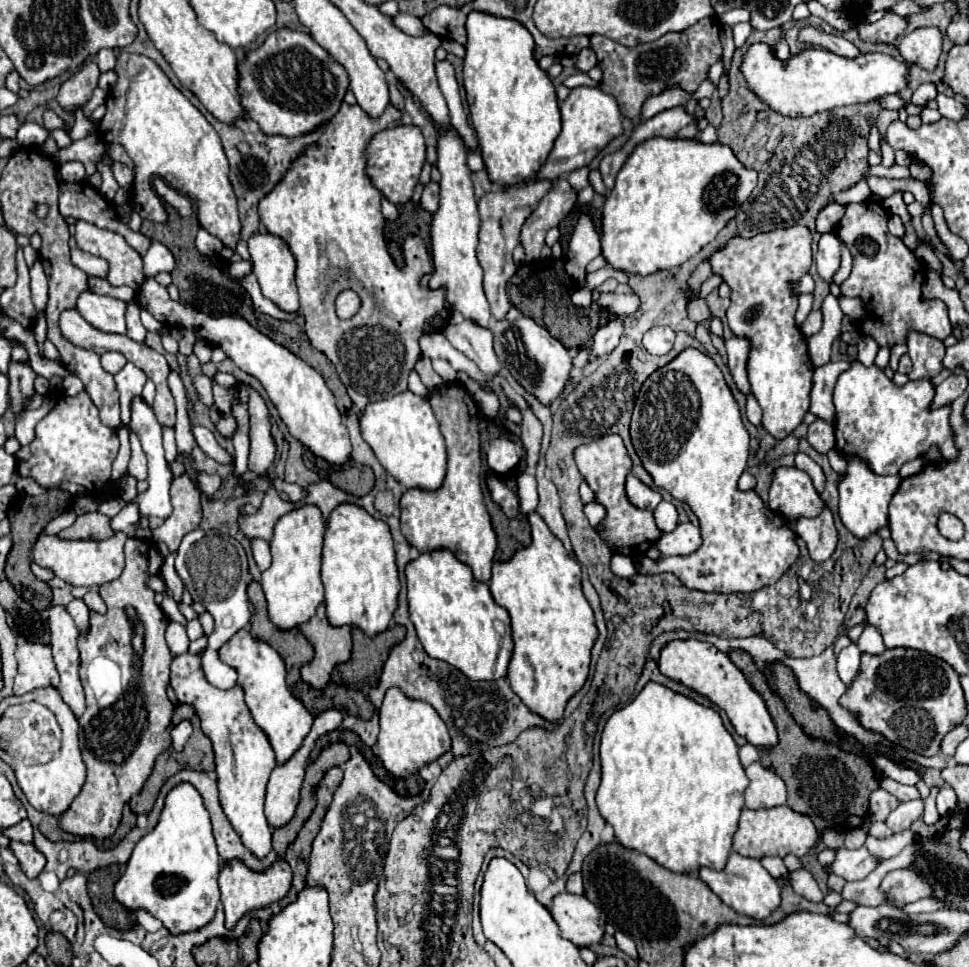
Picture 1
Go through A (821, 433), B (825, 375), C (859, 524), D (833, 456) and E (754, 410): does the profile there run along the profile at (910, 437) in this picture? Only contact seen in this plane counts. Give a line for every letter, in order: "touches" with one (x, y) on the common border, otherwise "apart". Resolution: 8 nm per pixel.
A: touches (833, 437)
B: touches (833, 392)
C: touches (870, 467)
D: touches (839, 452)
E: apart

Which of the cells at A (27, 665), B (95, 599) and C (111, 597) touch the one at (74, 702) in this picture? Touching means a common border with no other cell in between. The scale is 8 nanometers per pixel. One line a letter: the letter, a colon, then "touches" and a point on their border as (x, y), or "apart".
A: touches (55, 664)
B: apart
C: touches (80, 677)

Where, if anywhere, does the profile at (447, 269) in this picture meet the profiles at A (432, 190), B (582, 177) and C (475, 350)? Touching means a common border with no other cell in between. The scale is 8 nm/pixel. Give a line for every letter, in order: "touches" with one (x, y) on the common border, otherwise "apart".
A: touches (438, 197)
B: apart
C: touches (477, 322)

